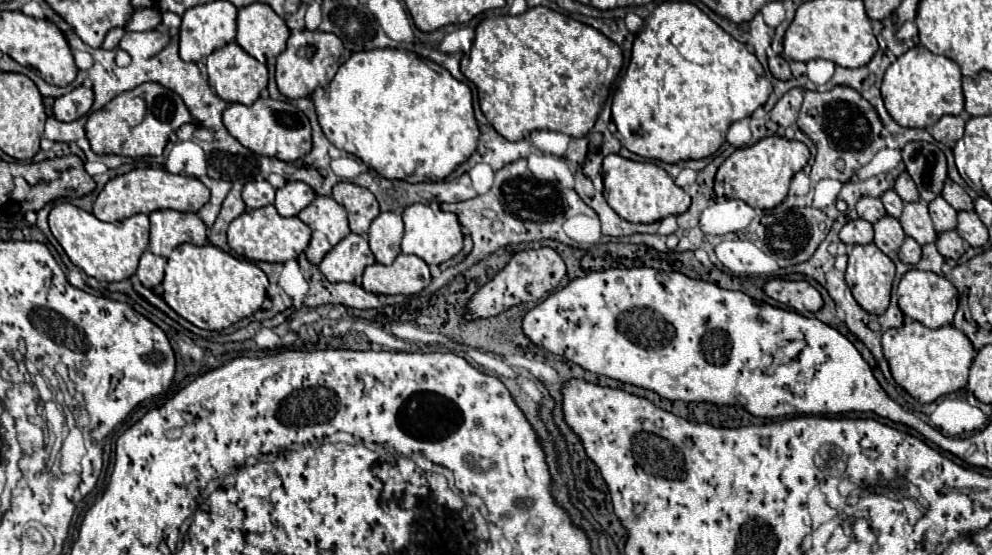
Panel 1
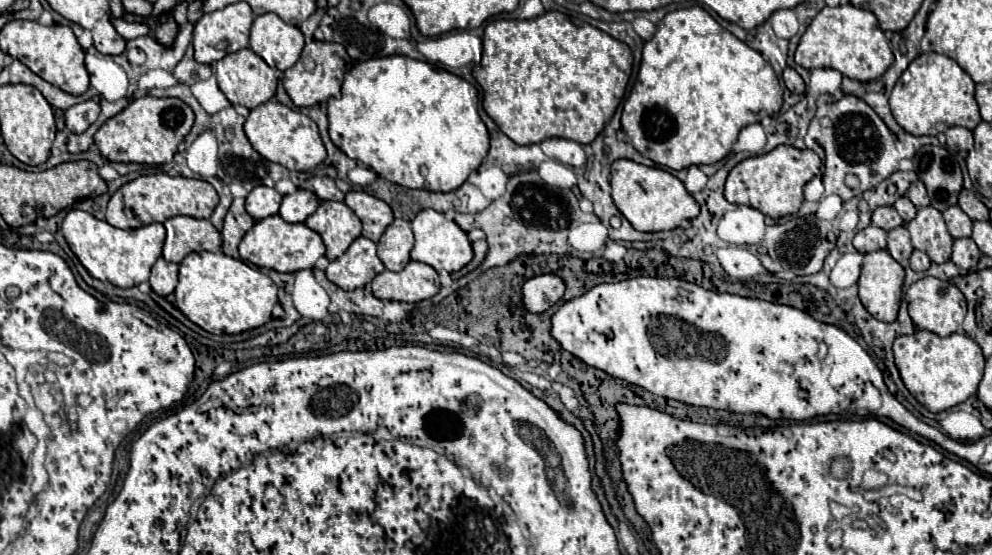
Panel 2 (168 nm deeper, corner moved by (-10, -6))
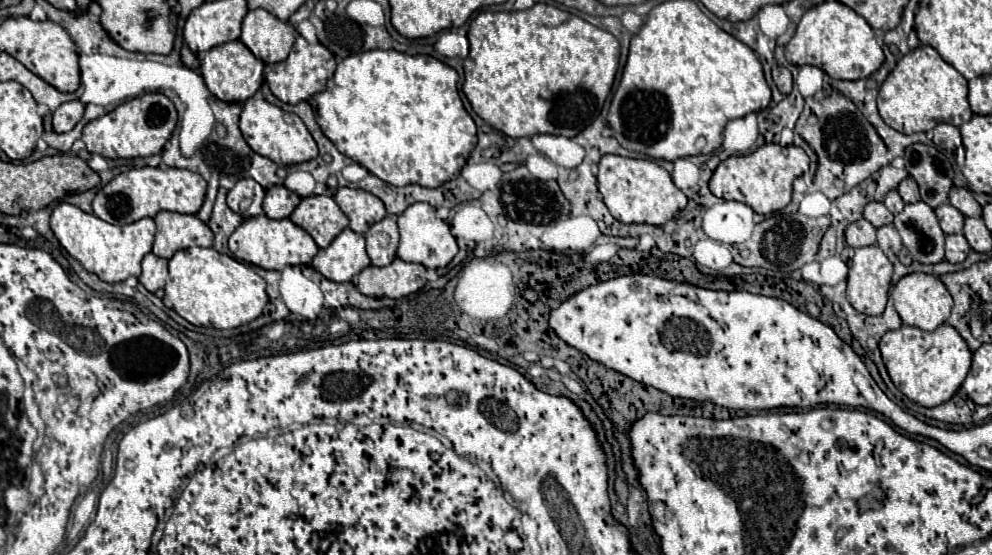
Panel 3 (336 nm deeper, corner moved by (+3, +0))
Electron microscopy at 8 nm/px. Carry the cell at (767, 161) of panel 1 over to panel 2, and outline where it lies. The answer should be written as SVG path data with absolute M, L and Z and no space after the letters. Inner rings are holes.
M779 145L769 153L743 159L737 163L725 183L725 199L737 205L749 205L773 219L793 215L803 203L803 185L819 175L821 159L811 149L795 149L791 145Z

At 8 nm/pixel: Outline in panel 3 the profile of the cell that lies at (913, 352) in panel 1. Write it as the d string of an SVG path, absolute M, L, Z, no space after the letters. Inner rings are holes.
M948 323L940 325L932 333L910 325L902 325L896 331L888 331L880 339L880 353L892 383L908 399L916 401L922 407L936 407L946 403L960 389L972 363L972 351L968 349L966 341Z

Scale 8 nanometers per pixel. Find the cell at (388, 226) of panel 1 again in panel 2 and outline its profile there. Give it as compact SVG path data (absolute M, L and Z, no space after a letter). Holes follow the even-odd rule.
M395 219L377 243L377 257L389 271L401 271L409 263L409 253L413 249L411 223Z

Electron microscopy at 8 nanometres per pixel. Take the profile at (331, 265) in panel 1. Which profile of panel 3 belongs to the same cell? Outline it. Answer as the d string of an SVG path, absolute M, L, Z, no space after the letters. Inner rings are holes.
M344 229L328 247L320 249L312 261L318 273L336 283L352 281L368 265L370 257L364 249L364 237L352 229Z

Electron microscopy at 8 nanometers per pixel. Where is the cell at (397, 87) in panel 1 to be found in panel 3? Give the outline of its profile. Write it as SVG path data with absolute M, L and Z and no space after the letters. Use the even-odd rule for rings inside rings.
M374 49L374 51L364 51L364 53L358 53L358 55L350 55L342 63L338 63L334 77L328 81L326 91L318 93L314 97L314 103L316 103L316 121L322 129L322 133L336 145L336 149L340 153L344 153L346 157L350 157L352 161L366 167L372 175L376 175L382 181L392 183L392 185L412 185L412 183L416 183L416 185L422 185L422 187L438 187L446 181L452 181L460 175L460 169L464 167L464 163L468 161L472 149L476 147L476 125L474 125L472 117L466 113L466 109L462 105L462 99L458 95L458 73L452 67L448 67L446 63L442 63L440 59L430 57L430 55L412 57L412 55L394 51L394 49L388 49L388 51Z

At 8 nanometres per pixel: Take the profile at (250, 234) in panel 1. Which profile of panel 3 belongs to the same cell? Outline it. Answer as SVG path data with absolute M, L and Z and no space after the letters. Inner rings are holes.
M266 215L250 217L246 219L230 237L230 253L238 261L262 267L262 269L276 269L282 271L288 265L310 265L312 257L318 253L318 245L310 235L294 225L290 219L280 219L274 221Z

